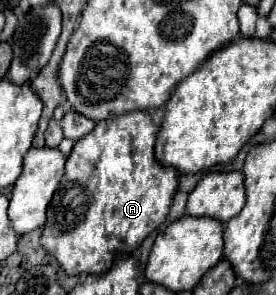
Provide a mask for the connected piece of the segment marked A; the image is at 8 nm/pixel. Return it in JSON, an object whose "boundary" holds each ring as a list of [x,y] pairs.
{"boundary":[[[130,111],[122,117],[98,121],[88,135],[74,143],[66,161],[66,173],[48,207],[48,219],[42,233],[44,249],[68,275],[108,271],[116,253],[132,253],[166,219],[178,189],[178,171],[154,159],[158,129],[160,125],[152,121],[148,111]]]}

